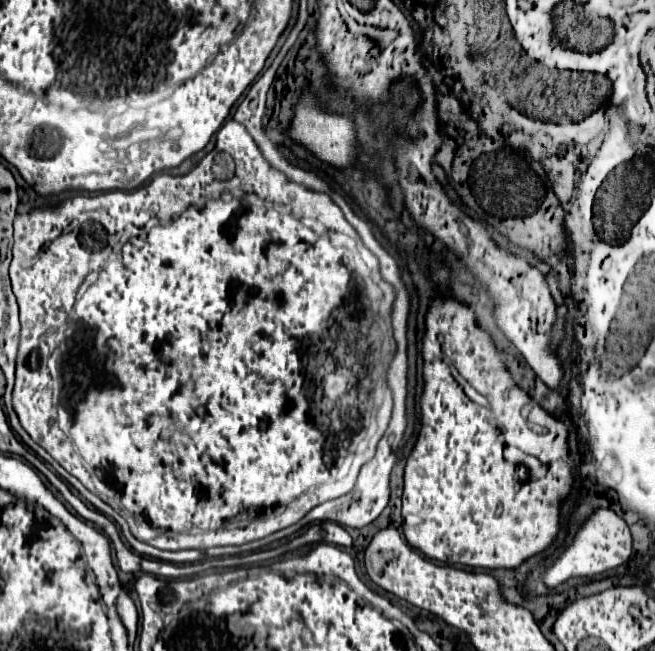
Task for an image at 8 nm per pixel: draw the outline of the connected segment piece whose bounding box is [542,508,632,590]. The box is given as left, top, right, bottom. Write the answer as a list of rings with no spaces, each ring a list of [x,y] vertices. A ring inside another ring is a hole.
[[[598,508],[582,522],[582,526],[576,530],[566,550],[542,572],[542,580],[550,590],[554,590],[556,586],[568,582],[570,578],[594,578],[602,572],[614,570],[620,564],[624,564],[630,552],[632,552],[632,538],[626,522],[620,516],[616,516],[612,510]]]

